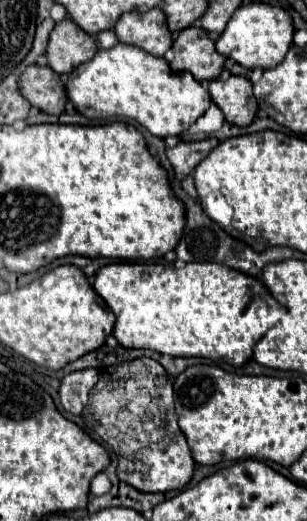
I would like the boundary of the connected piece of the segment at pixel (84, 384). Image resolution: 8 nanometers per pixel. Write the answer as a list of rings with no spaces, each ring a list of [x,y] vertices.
[[[83,369],[83,371],[73,371],[61,379],[59,401],[65,411],[81,415],[83,407],[87,405],[87,395],[97,381],[97,373],[99,373],[97,369]]]

